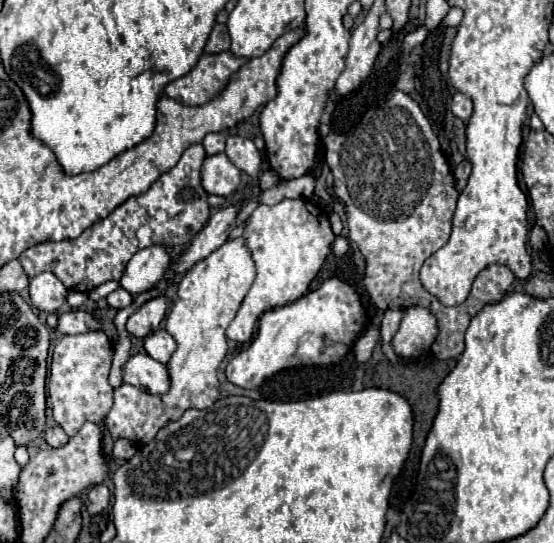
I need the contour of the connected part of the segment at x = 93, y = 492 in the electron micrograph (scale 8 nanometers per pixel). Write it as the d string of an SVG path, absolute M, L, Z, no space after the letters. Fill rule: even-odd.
M106 484L92 486L88 490L88 502L84 502L84 504L90 514L100 514L102 510L106 510L106 506L110 504L110 490L106 488Z

